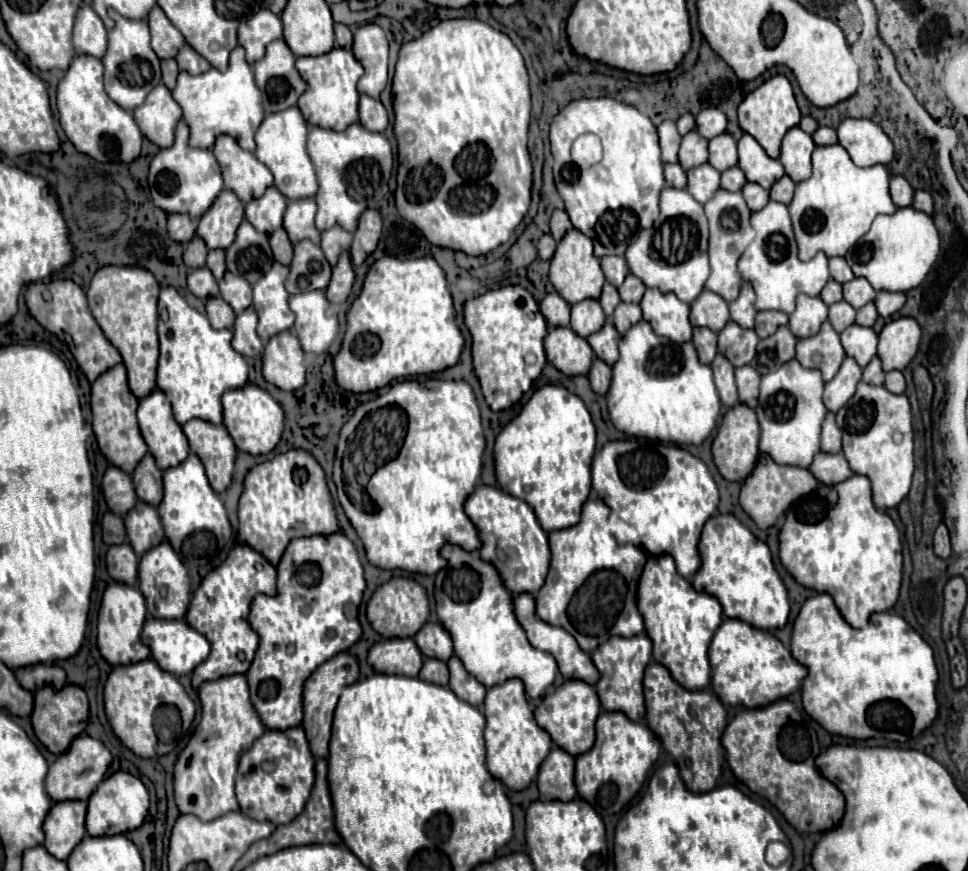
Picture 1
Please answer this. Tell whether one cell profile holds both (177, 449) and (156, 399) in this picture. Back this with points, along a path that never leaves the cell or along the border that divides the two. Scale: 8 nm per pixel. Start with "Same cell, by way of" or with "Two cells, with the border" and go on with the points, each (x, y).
Same cell, by way of (174, 440)

